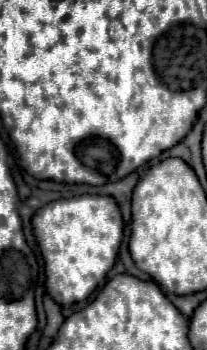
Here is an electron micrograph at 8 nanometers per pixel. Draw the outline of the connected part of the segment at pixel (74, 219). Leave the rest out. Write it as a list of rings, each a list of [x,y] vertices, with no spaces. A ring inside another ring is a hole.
[[[76,196],[46,204],[34,216],[34,232],[46,262],[48,294],[60,304],[70,306],[86,300],[114,266],[122,236],[124,220],[112,196]]]

